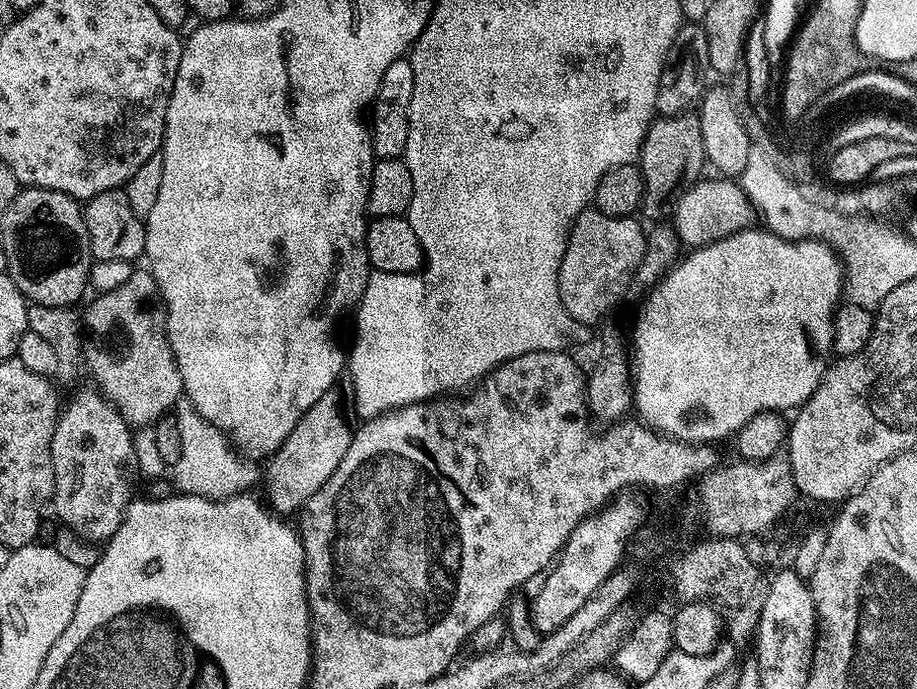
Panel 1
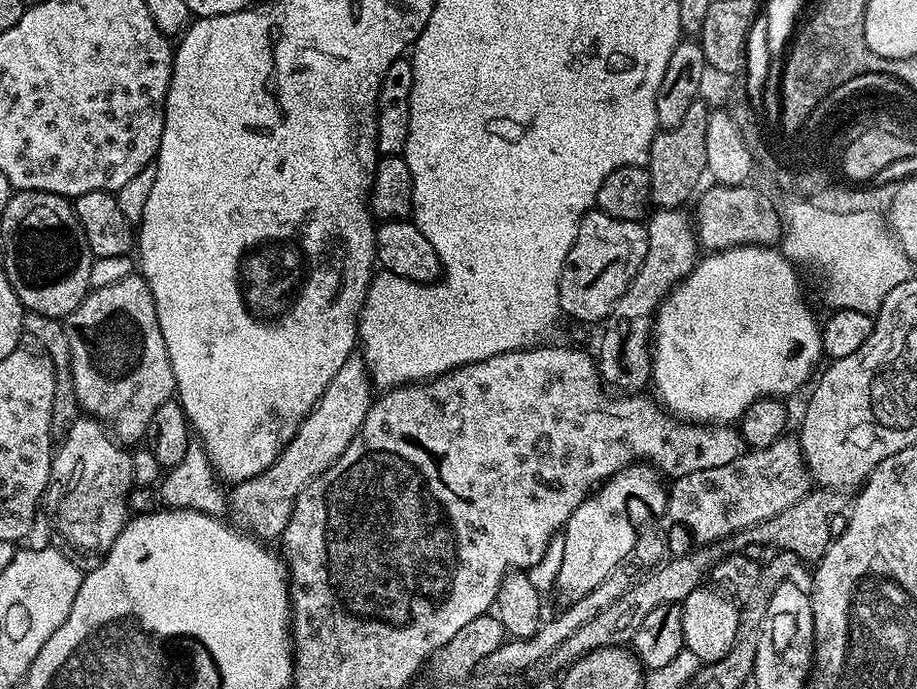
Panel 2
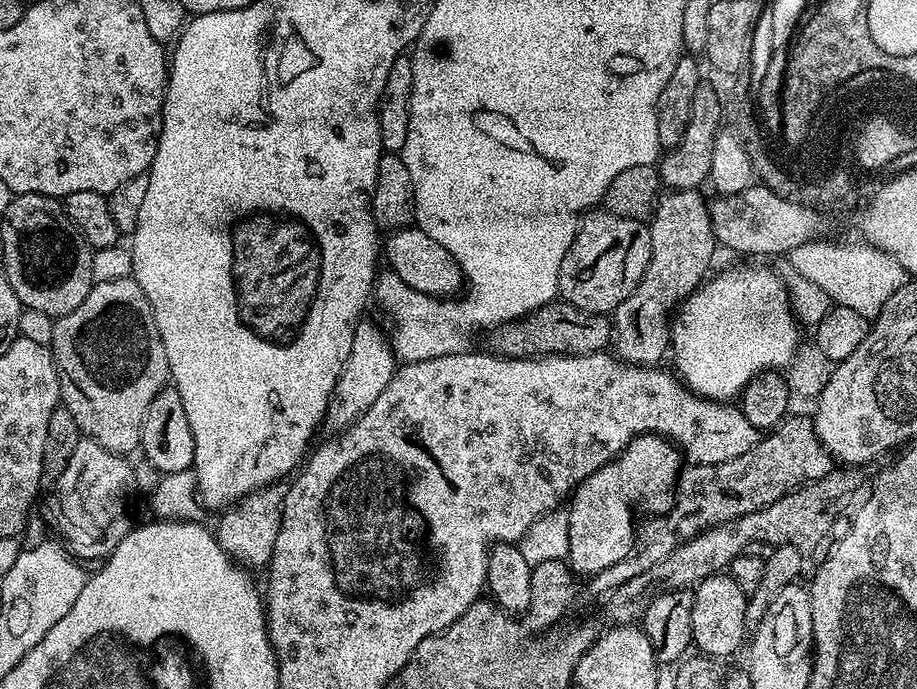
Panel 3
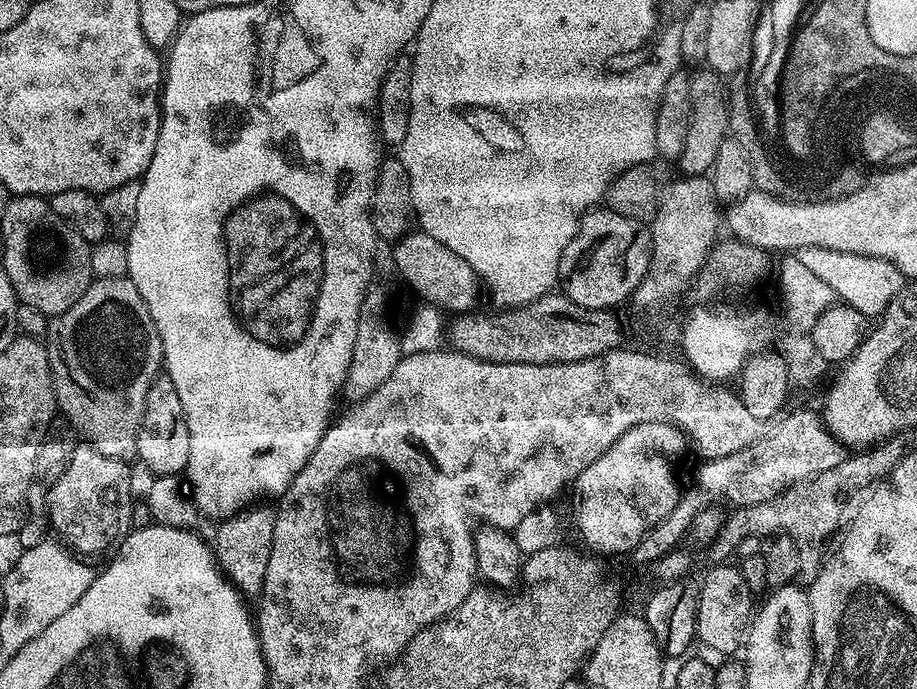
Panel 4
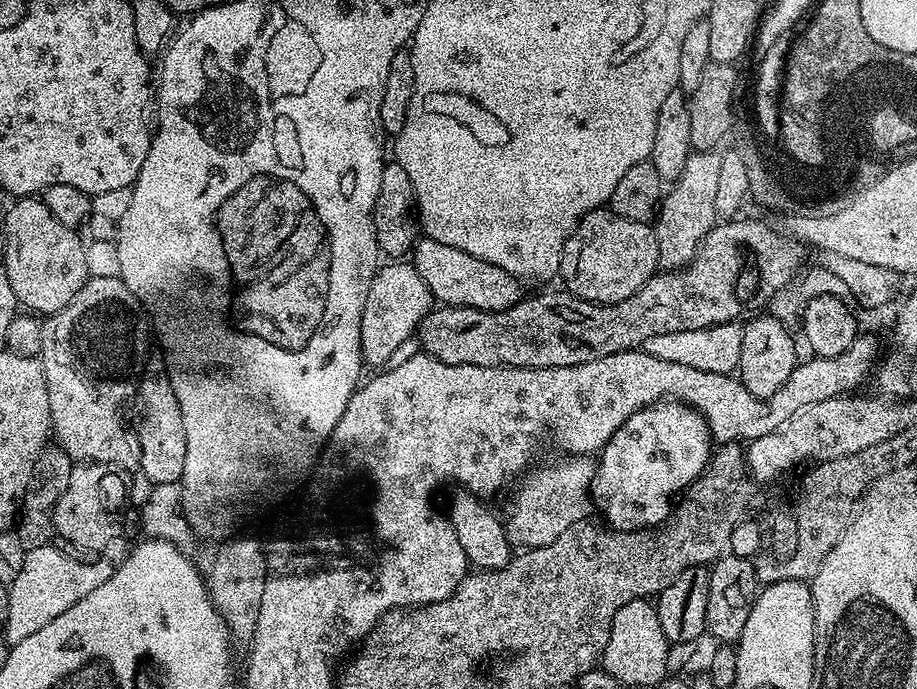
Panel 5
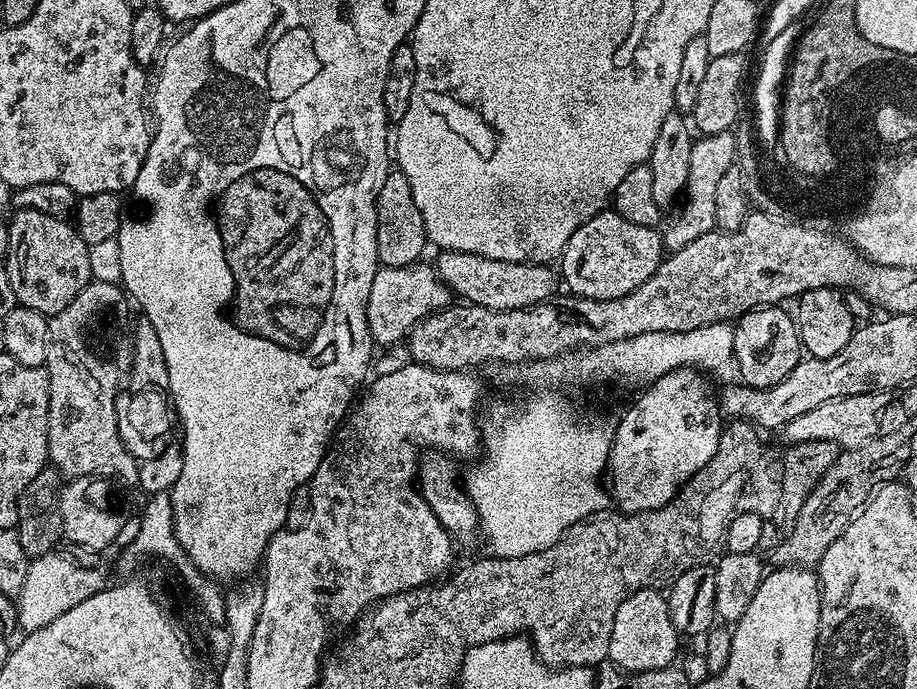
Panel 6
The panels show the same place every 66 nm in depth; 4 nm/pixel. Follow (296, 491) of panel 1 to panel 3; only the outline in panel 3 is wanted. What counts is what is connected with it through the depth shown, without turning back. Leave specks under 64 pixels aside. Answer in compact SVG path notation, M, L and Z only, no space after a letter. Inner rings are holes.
M362 318L356 324L354 342L350 346L350 354L344 364L344 372L336 383L334 402L329 403L328 412L324 415L323 427L329 428L332 434L339 434L345 428L349 428L363 412L374 404L378 394L382 394L382 390L386 390L390 378L396 373L398 367L397 357L386 339L385 333L383 336L379 326L368 319ZM280 486L259 488L219 513L220 521L214 527L214 535L228 558L236 561L241 568L264 570L272 561L274 541L278 538L280 529L280 510L284 503L284 494L285 489Z

